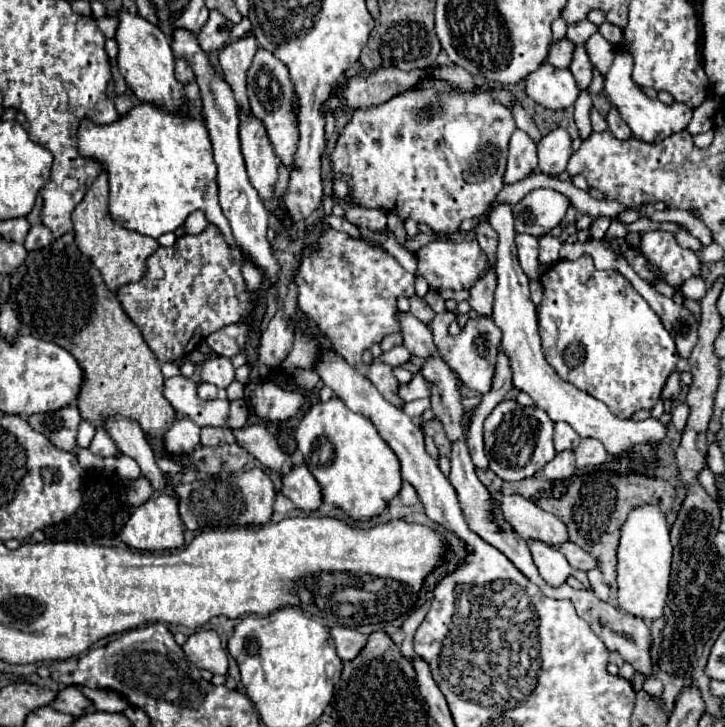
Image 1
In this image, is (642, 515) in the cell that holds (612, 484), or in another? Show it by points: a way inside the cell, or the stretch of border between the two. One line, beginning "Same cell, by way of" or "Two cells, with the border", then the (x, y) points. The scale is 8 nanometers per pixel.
Two cells, with the border (616, 588), (620, 529), (625, 523), (629, 512), (643, 504), (655, 504), (655, 506), (659, 506), (666, 513)

